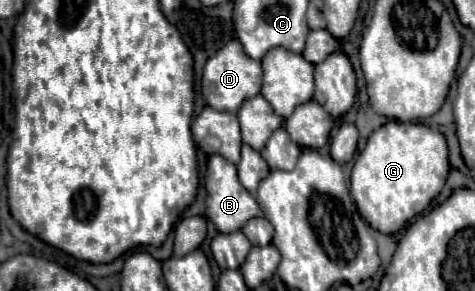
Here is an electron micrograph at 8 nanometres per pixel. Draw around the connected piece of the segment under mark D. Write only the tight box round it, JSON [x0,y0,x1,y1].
[202,39,262,113]

